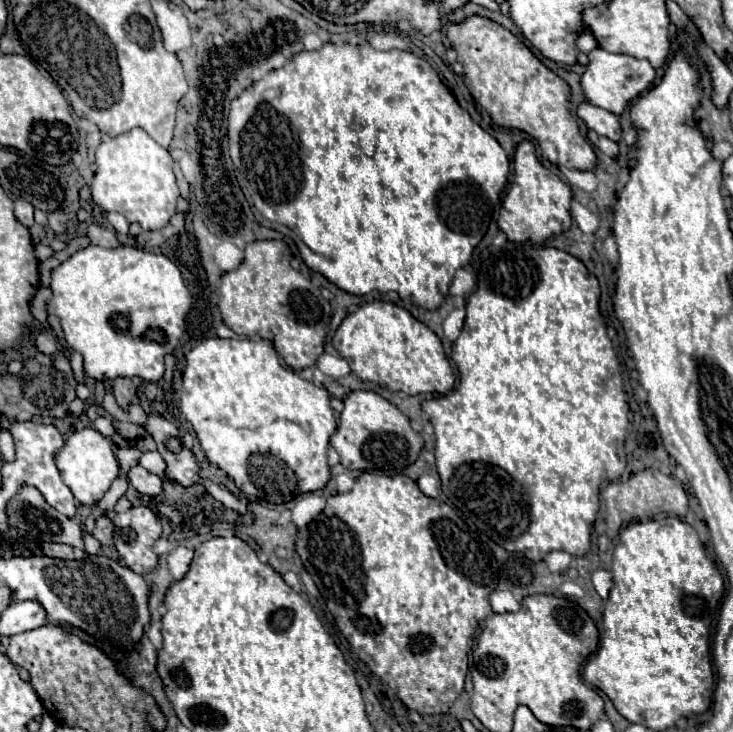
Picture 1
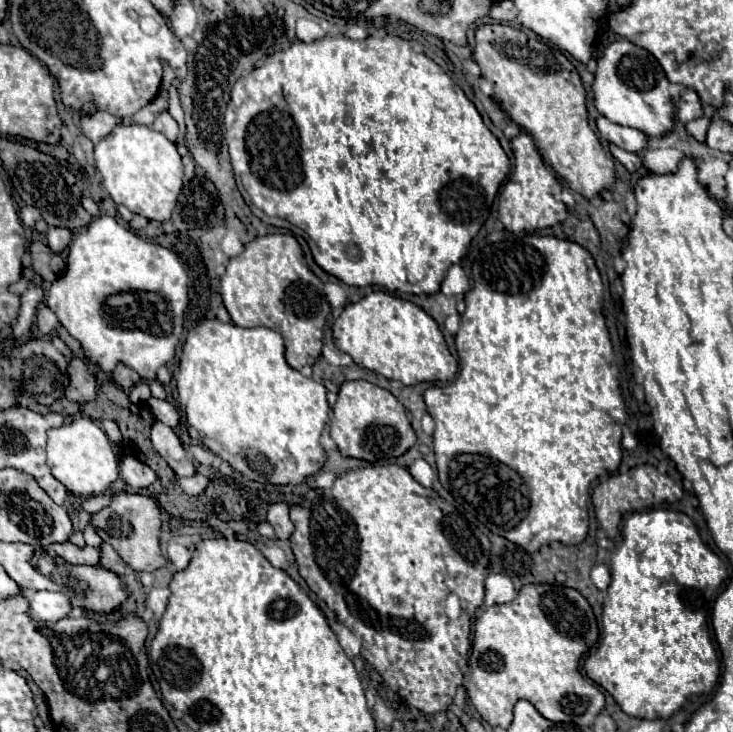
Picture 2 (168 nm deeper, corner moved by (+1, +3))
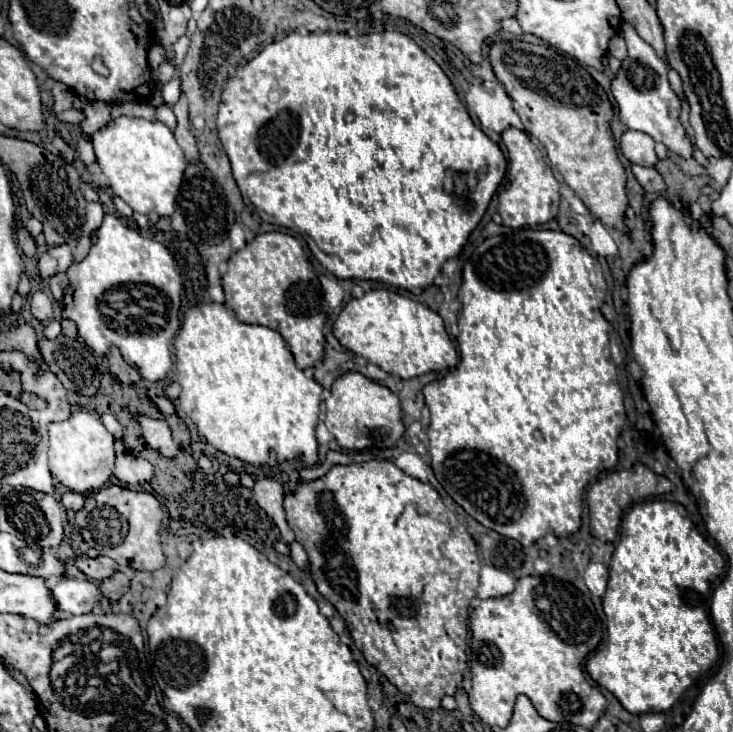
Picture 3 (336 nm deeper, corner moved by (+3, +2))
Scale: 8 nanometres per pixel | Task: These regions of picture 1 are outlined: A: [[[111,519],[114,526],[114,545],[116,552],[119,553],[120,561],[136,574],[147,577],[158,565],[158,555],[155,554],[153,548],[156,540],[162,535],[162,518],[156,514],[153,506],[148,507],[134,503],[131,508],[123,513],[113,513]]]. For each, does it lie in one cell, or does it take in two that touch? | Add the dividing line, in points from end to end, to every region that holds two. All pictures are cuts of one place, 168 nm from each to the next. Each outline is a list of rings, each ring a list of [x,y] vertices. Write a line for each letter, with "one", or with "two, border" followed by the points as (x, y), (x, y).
A: one

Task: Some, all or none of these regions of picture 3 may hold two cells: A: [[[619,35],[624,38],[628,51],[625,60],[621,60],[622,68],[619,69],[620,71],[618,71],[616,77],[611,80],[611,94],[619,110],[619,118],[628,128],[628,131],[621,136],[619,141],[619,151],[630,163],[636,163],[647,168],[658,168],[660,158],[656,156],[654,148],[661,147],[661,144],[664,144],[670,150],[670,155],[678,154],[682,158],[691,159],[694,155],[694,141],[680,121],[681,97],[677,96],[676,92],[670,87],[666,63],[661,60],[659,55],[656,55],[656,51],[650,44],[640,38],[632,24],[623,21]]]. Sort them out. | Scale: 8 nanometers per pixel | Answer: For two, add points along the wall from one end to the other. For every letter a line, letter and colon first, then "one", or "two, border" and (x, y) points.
A: two, border (628, 129), (646, 133), (658, 145)

